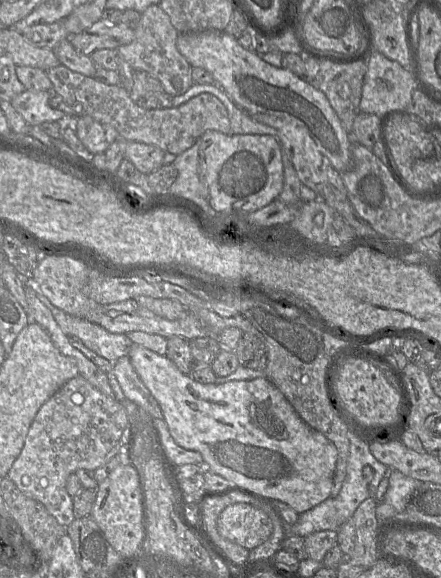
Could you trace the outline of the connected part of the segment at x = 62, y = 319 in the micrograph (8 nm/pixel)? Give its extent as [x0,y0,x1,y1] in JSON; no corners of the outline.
[37,293,133,363]

